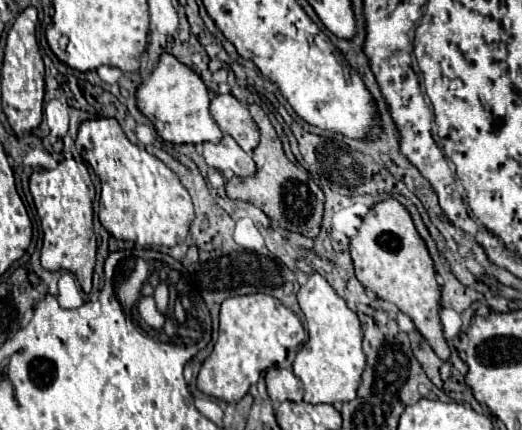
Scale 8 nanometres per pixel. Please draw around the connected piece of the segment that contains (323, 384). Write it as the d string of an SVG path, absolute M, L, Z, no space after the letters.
M311 274L307 284L297 292L299 306L307 320L309 340L299 348L293 372L305 384L303 400L309 404L334 404L353 400L365 368L365 352L361 348L363 330L359 316L335 294L321 274Z

